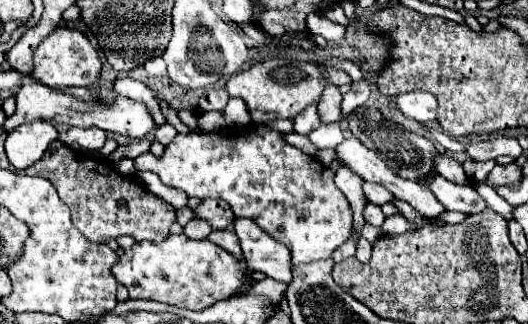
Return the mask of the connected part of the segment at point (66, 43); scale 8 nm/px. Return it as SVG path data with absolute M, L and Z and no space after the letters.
M57 27L35 51L35 69L31 71L33 79L51 87L51 89L65 89L65 87L91 87L101 71L101 59L97 49L91 41L77 29Z

